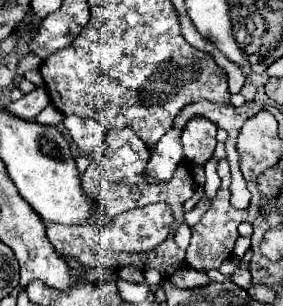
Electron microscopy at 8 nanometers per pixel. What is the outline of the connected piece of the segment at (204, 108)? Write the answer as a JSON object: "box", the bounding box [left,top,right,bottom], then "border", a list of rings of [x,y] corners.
{"box":[174,99,246,139],"border":[[[200,99],[188,107],[184,107],[176,119],[174,119],[174,127],[176,129],[184,129],[184,125],[194,117],[194,115],[204,115],[210,121],[218,123],[218,127],[228,131],[228,139],[238,139],[240,127],[244,123],[246,111],[242,111],[242,107],[232,107],[232,105],[220,105],[220,103],[212,103],[208,99]]]}

